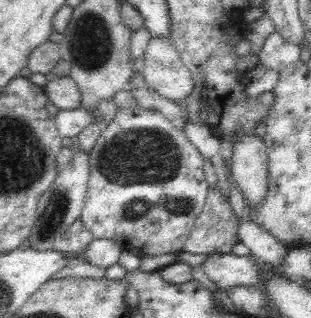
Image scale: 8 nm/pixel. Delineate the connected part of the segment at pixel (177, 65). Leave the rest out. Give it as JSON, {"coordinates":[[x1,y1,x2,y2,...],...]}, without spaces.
{"coordinates":[[151,35,143,53,145,84,159,95,177,101,193,89,193,80,167,36]]}

